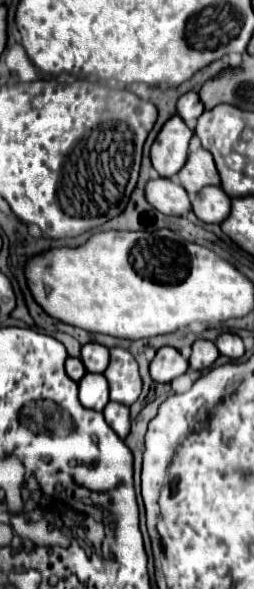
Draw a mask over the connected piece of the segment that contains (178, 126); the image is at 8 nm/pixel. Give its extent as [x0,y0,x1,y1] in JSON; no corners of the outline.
[151,115,193,177]

